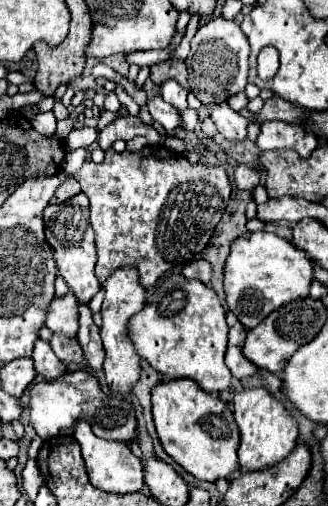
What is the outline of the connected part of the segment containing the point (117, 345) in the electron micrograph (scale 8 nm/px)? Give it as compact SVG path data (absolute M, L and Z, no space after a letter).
M136 267L116 269L106 279L104 291L106 291L106 297L104 297L102 311L100 311L102 313L102 319L104 319L102 329L100 329L100 335L102 335L104 351L106 351L104 377L106 377L108 389L112 393L122 395L122 397L130 397L132 395L132 389L134 389L134 383L138 381L138 373L142 371L142 367L140 367L142 357L138 357L138 351L134 351L134 343L130 343L128 323L130 323L130 317L132 315L136 315L138 311L142 311L142 307L146 303L146 291L144 291L144 287L138 281Z

